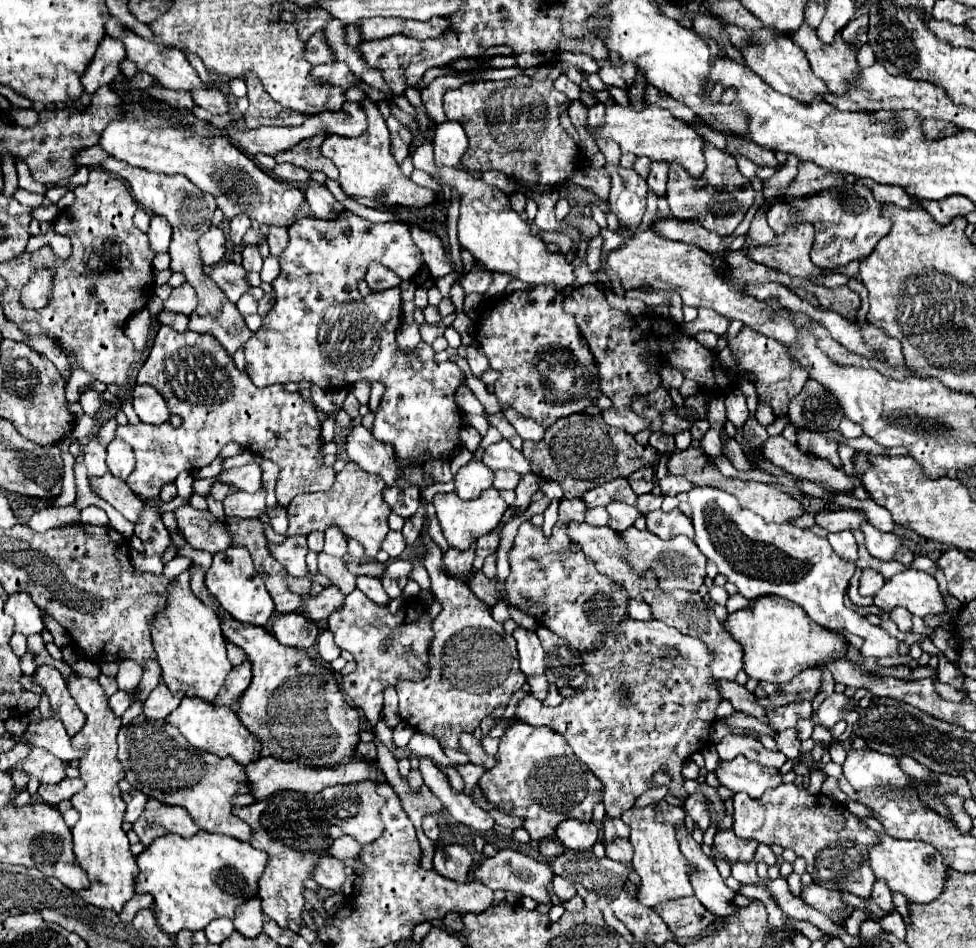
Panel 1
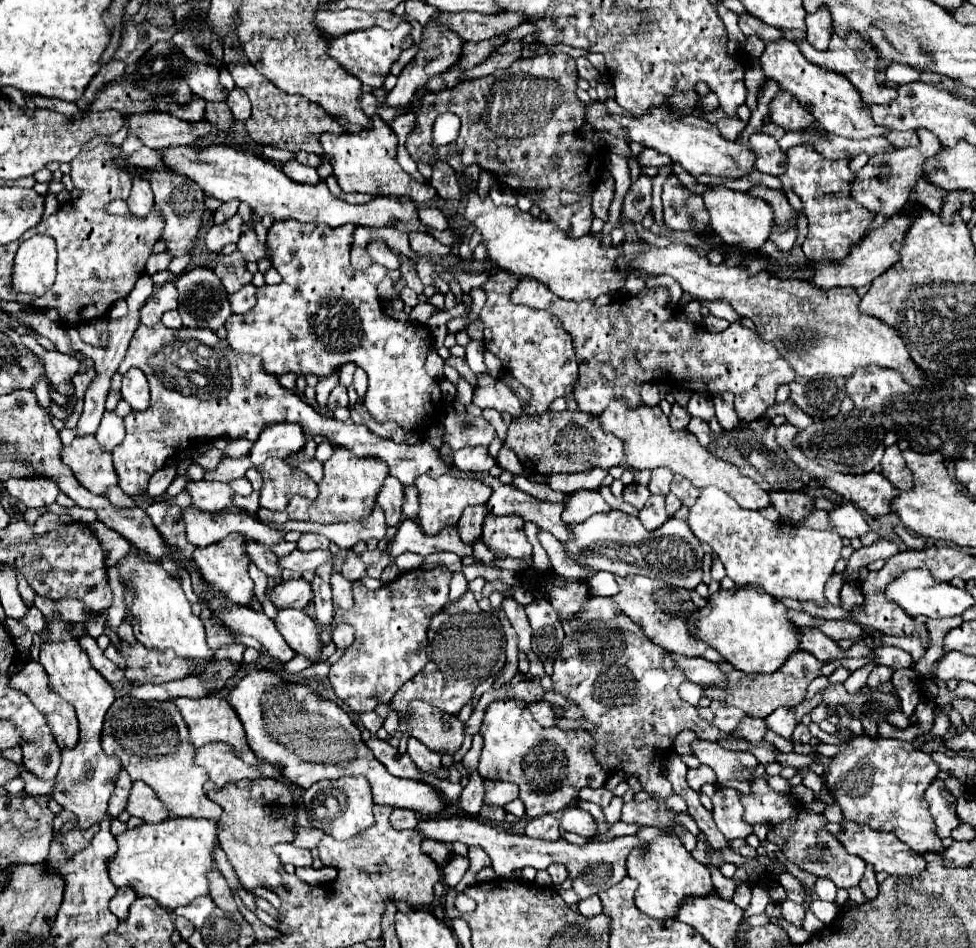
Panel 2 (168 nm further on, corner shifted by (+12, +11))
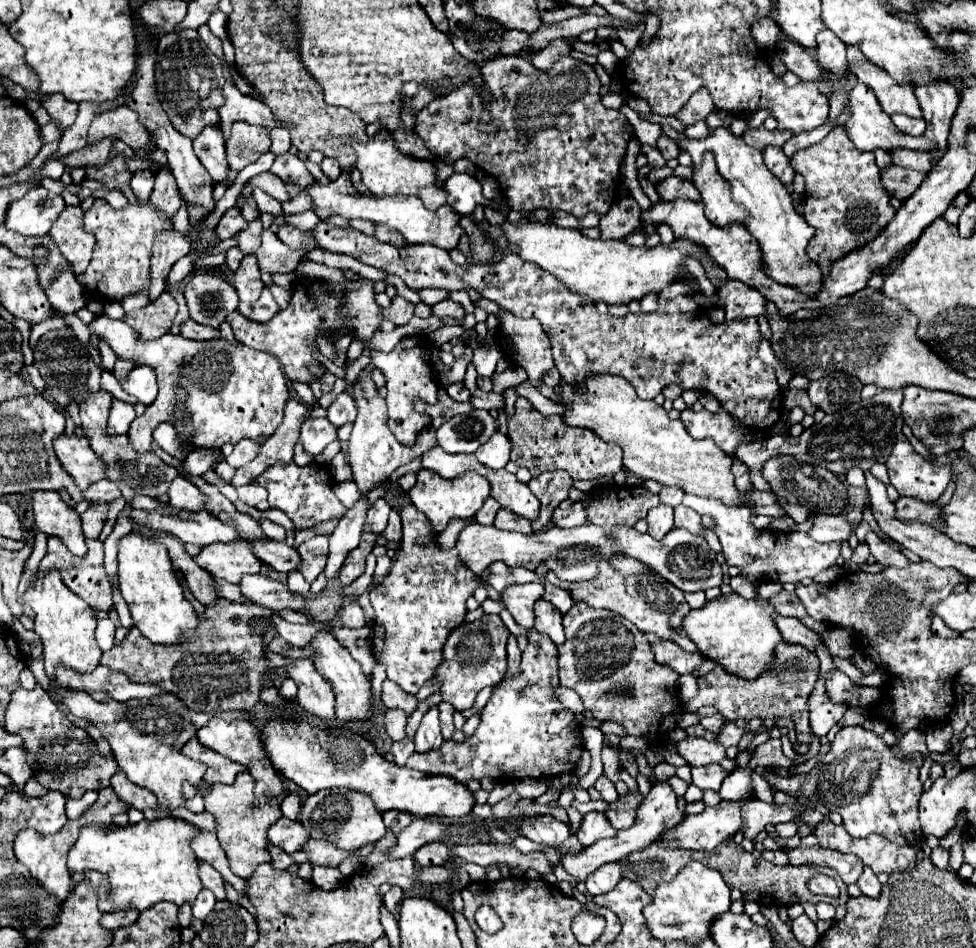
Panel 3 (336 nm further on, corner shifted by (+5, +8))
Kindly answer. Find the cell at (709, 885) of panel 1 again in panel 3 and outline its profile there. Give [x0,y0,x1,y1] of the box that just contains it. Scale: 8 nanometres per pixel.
[605,792,641,830]

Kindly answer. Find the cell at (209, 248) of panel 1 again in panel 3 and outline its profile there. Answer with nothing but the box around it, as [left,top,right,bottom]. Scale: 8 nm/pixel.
[237,220,263,254]

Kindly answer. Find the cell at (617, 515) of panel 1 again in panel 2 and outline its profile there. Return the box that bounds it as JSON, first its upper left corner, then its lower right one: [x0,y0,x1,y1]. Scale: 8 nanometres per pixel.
[562,489,612,523]

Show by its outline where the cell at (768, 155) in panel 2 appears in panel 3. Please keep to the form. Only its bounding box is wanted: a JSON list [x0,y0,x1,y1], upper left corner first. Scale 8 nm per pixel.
[763,146,795,184]

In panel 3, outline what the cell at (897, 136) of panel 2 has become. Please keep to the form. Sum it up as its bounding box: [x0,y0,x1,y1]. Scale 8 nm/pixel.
[890,148,933,174]

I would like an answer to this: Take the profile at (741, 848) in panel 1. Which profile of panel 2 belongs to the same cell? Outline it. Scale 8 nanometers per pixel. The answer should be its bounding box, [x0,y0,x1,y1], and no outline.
[712,789,752,841]

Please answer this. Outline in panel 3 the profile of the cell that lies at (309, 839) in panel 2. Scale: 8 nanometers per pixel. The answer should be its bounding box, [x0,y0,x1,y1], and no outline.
[269,818,309,854]

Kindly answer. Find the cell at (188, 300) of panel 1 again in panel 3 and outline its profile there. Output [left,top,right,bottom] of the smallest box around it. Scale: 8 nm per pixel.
[123,292,177,340]

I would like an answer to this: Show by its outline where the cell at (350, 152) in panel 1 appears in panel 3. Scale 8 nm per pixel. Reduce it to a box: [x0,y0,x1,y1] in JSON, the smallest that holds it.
[353,138,445,210]

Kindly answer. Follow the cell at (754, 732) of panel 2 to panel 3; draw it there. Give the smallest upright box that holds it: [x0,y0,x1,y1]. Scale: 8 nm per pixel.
[715,720,745,748]

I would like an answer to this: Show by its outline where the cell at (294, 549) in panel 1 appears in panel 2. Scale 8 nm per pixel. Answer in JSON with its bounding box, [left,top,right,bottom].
[182,505,284,549]

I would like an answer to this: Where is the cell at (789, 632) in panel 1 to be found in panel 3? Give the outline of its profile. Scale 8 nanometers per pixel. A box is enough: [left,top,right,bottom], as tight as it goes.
[683,592,781,678]

